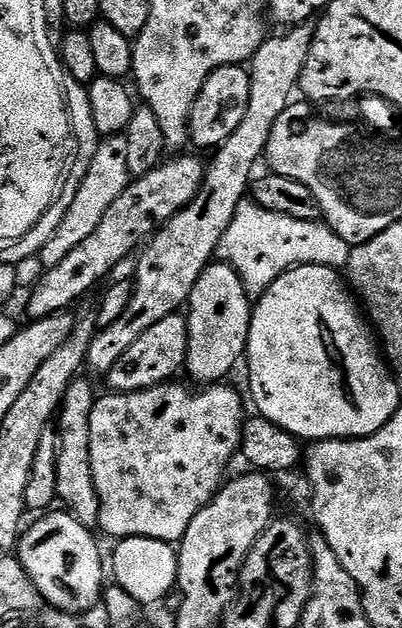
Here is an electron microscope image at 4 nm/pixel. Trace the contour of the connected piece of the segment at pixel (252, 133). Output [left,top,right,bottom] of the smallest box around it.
[85,24,315,376]

